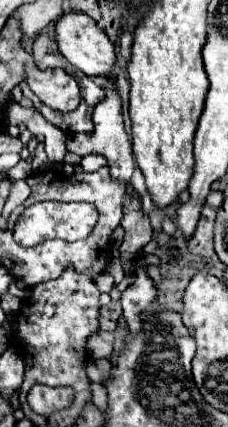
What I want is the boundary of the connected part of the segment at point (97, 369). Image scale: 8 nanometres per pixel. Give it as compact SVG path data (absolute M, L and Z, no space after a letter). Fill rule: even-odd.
M90 357L86 362L86 373L92 382L101 382L109 378L109 362L103 360L103 362L95 362L90 364Z

